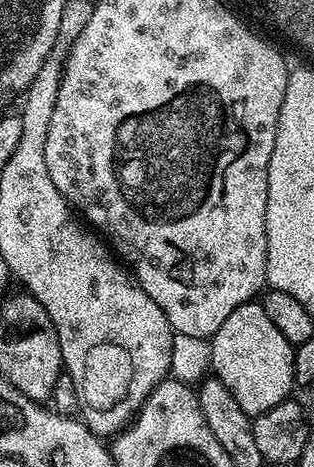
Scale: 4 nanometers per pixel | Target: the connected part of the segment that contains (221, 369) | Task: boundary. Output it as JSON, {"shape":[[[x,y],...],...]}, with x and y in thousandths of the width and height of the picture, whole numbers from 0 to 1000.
{"shape":[[[831,645],[780,647],[666,726],[669,792],[752,848],[764,874],[799,891],[818,891],[879,874],[879,865],[927,850],[936,822],[936,743],[866,694]]]}

